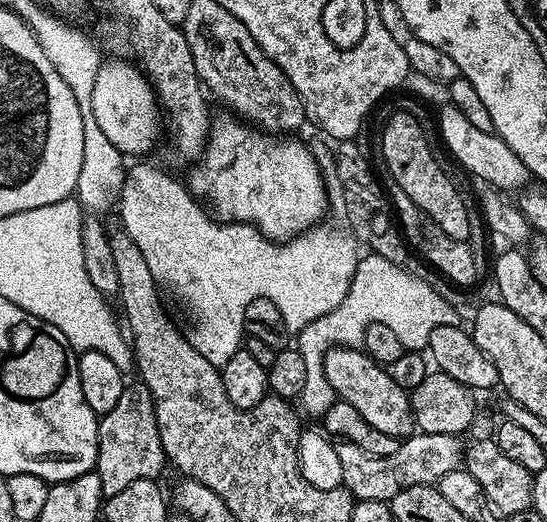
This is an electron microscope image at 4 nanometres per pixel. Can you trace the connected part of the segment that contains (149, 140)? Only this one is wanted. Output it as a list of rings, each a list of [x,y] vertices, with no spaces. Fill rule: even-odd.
[[[112,57],[109,61],[101,62],[98,69],[98,81],[94,83],[94,118],[98,121],[98,129],[106,133],[110,145],[114,145],[122,153],[132,157],[140,157],[143,151],[148,151],[156,143],[156,138],[162,135],[162,111],[158,106],[156,92],[152,90],[151,83],[145,77],[144,72],[136,66],[135,62],[124,57]]]

